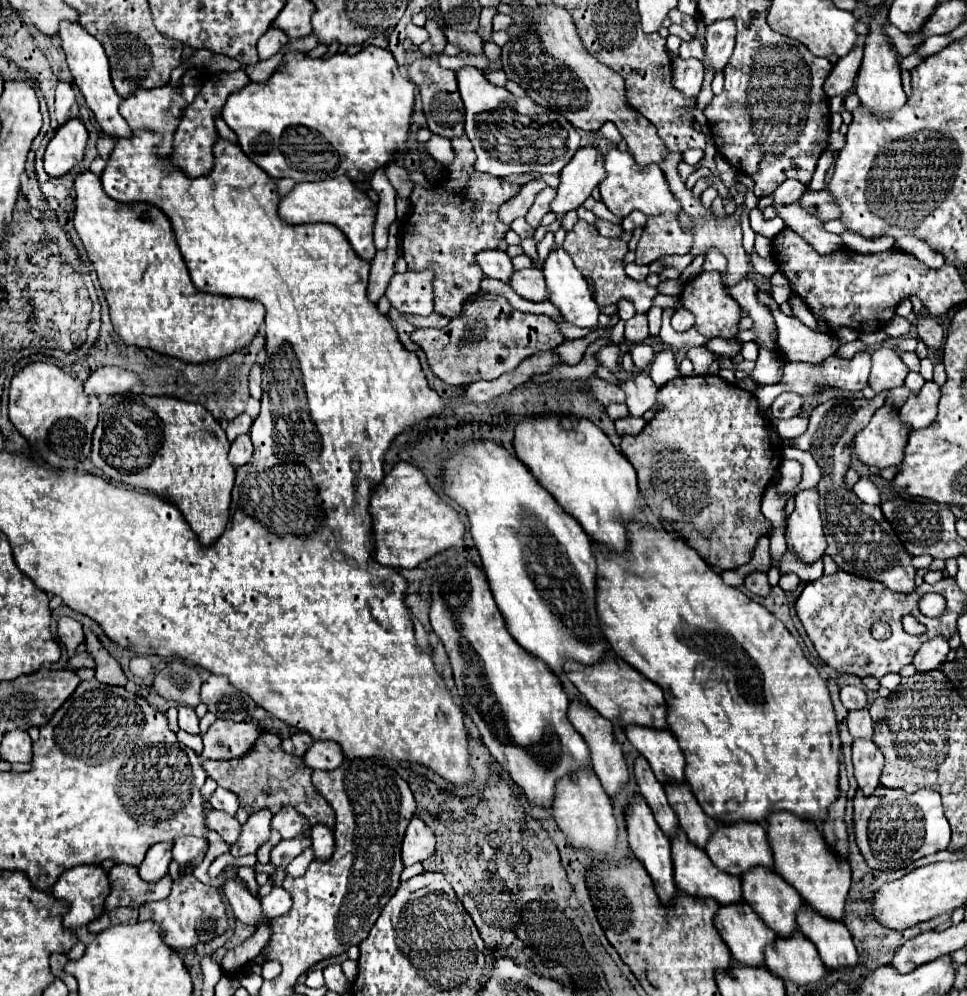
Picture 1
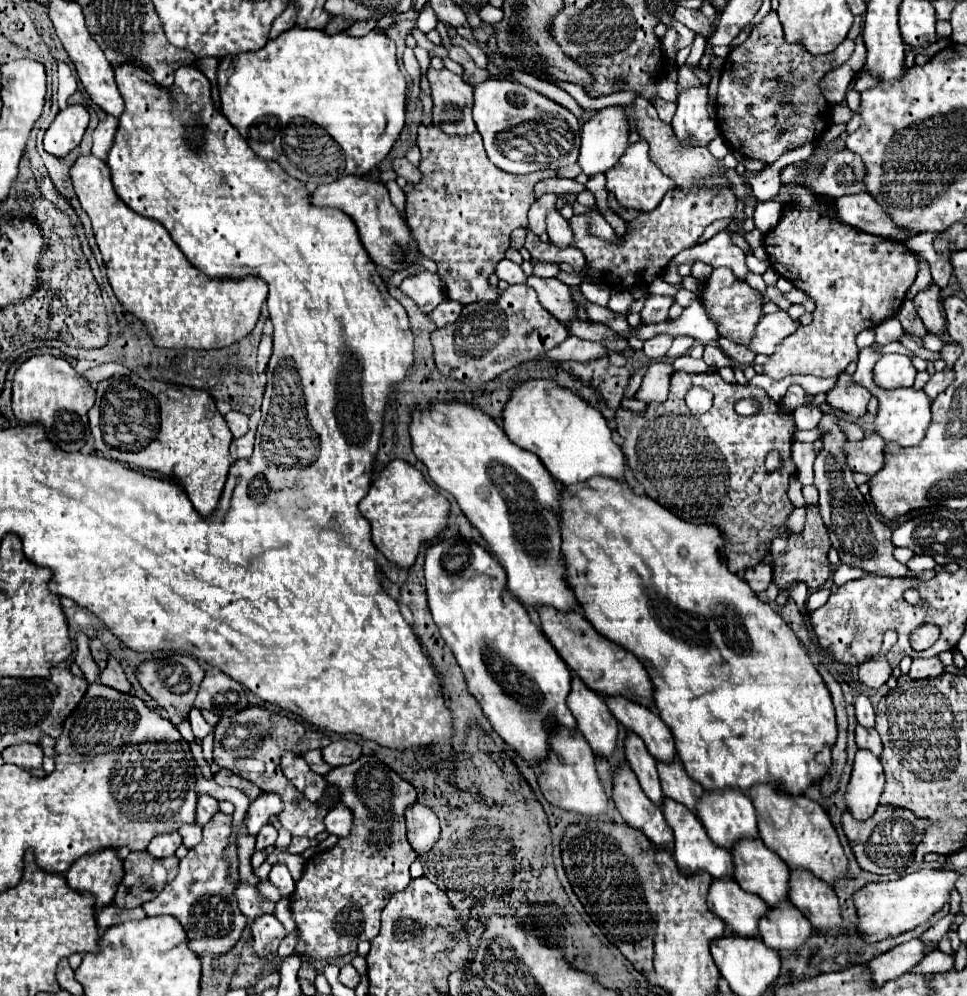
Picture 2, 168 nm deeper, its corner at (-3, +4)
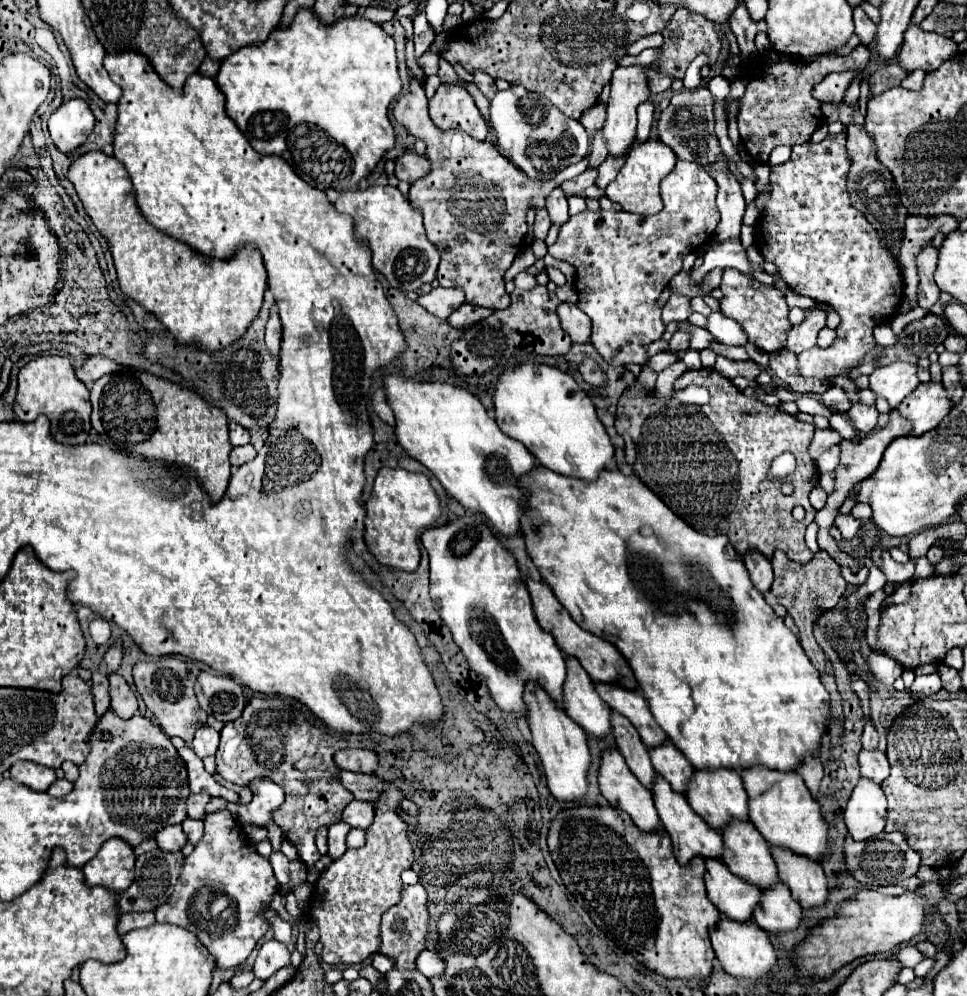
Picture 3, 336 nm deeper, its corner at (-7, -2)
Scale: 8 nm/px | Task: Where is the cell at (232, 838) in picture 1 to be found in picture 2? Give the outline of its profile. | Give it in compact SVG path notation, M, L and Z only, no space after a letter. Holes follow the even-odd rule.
M199 794L197 796L197 812L195 812L195 820L199 826L205 826L213 814L219 812L219 802L207 794Z

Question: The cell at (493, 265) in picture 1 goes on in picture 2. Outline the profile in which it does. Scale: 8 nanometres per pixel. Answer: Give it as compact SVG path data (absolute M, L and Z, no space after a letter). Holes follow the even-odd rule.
M501 260L497 264L495 274L499 276L499 280L505 280L507 284L523 284L527 280L527 276L521 270L521 266L515 264L515 262L511 262L511 260Z

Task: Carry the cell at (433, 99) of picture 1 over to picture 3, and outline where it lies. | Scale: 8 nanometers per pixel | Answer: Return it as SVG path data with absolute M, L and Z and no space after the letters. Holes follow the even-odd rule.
M441 84L429 100L429 116L437 128L459 128L475 140L487 138L487 124L473 96L459 84Z

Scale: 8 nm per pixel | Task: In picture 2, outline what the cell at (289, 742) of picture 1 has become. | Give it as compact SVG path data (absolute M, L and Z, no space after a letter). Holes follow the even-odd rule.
M311 750L311 752L307 752L307 754L303 754L303 758L309 762L309 766L317 772L317 774L321 774L321 776L325 776L325 774L329 774L333 768L323 760L323 756L321 756L321 750Z

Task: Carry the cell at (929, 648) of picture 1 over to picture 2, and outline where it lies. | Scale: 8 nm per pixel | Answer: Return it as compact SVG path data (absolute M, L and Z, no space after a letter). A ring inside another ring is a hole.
M937 656L925 658L925 660L913 660L913 666L909 670L909 676L913 680L925 680L925 678L935 678L943 674L943 664L939 662Z

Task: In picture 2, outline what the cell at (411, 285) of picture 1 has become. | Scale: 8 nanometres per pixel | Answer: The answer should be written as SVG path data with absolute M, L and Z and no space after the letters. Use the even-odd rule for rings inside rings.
M427 270L419 272L419 276L415 278L405 278L403 284L399 286L403 294L407 294L409 298L415 300L415 304L425 312L433 312L445 298L445 286L439 280L437 274L431 274Z

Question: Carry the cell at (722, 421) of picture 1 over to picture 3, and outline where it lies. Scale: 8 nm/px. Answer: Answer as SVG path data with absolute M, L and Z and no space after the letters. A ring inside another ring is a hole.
M713 368L687 370L675 382L675 390L683 390L689 384L699 384L709 390L711 400L707 406L691 408L691 406L683 406L677 400L671 400L671 402L651 400L649 402L649 394L637 392L635 384L623 392L617 404L615 428L625 440L627 464L633 468L639 480L647 488L651 488L691 528L707 536L725 534L741 558L749 550L757 550L767 558L771 558L775 550L783 550L791 560L797 560L797 562L811 560L813 552L805 546L803 536L805 536L805 528L815 518L815 508L809 504L809 492L819 482L819 472L815 468L815 462L807 454L807 446L813 440L815 426L807 422L799 422L793 414L787 414L777 406L767 406L759 400L743 396L731 384L731 380L727 380ZM781 452L795 454L797 470L791 476L771 480L767 478L767 470L771 466L771 460ZM785 482L793 484L793 494L789 496L781 492L781 486ZM795 506L803 506L807 510L807 518L803 522L797 522L791 516L791 510Z

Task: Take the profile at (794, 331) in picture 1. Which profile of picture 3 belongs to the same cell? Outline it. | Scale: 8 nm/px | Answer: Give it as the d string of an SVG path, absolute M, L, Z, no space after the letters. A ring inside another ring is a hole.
M739 240L715 242L703 258L705 258L705 262L699 268L691 270L691 284L693 286L699 284L699 280L703 280L703 276L707 276L707 272L711 272L713 268L737 268L745 276L753 278L751 264L749 264L747 254L745 254Z

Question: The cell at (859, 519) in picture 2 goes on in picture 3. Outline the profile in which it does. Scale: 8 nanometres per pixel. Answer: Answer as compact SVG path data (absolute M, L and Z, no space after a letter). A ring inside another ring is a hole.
M837 514L835 526L839 528L843 540L853 540L853 536L857 536L861 530L861 520L853 518L851 514Z

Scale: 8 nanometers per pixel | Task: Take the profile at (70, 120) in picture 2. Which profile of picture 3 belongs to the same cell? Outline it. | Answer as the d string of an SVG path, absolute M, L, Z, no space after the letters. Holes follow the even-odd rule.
M73 98L63 102L61 108L51 114L49 134L53 138L53 144L63 154L69 154L87 140L93 130L93 124L95 116L91 114L87 102Z

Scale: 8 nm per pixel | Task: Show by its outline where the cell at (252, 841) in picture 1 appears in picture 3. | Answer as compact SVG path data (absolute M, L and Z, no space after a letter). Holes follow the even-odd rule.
M253 780L249 784L253 800L249 804L229 804L229 812L239 824L257 824L267 828L273 822L273 810L283 804L283 788L273 780Z

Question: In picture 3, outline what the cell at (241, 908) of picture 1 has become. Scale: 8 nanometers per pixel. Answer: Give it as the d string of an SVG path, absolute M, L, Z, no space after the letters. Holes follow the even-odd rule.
M271 938L259 948L259 954L257 954L257 960L253 966L253 974L261 980L267 980L279 968L289 966L289 964L291 964L291 954L289 954L287 946L279 940Z

